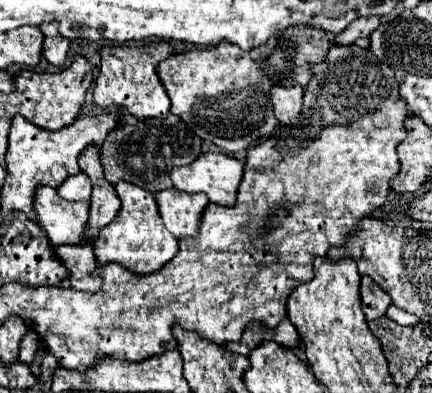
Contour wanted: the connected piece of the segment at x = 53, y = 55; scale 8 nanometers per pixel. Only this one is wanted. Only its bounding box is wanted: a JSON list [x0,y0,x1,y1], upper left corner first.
[39,22,69,66]

